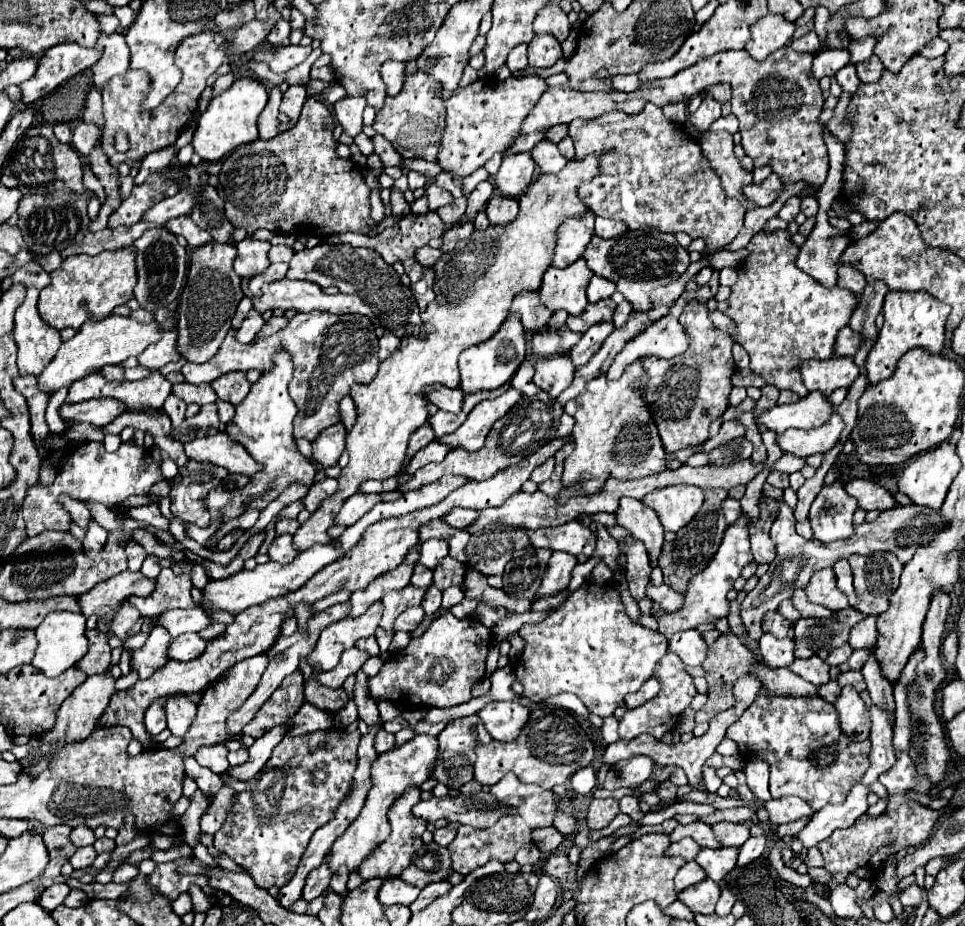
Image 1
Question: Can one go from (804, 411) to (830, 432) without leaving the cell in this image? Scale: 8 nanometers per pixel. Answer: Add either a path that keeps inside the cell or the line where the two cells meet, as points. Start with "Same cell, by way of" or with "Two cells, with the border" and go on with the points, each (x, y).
Two cells, with the border (777, 435), (781, 435), (784, 431), (791, 428), (808, 430), (821, 427), (830, 420), (830, 417), (835, 412)

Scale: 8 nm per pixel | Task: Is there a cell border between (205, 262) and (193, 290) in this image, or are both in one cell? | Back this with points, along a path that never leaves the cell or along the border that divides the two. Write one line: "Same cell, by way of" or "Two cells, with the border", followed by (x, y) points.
Same cell, by way of (203, 276)

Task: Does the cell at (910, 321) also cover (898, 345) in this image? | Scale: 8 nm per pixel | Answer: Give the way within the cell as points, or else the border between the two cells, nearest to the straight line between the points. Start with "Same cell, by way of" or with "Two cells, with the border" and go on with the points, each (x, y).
Same cell, by way of (904, 334)

